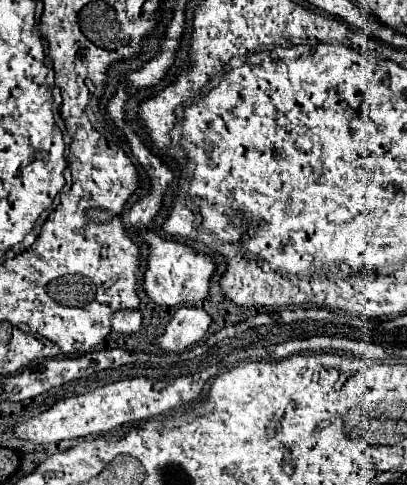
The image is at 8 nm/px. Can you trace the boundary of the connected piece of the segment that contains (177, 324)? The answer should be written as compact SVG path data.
M181 307L170 319L164 333L154 345L166 351L184 351L198 343L208 331L212 317L200 307Z

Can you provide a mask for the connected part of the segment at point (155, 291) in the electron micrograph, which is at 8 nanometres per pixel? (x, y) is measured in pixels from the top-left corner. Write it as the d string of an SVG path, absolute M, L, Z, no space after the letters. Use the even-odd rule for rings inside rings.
M149 231L144 240L150 245L150 259L144 275L144 289L154 303L166 305L166 307L188 305L188 303L194 305L208 297L210 279L216 273L214 259L210 259L200 251L194 251L184 243L163 238L154 231Z

